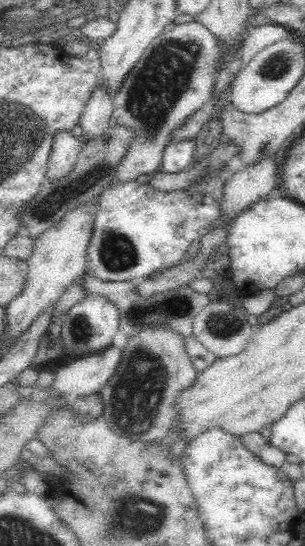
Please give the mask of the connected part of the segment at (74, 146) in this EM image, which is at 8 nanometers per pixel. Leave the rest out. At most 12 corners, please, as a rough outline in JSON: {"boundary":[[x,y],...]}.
{"boundary":[[56,132],[47,179],[62,179],[73,168],[84,140]]}

